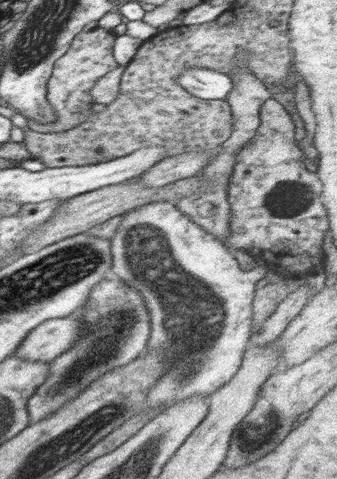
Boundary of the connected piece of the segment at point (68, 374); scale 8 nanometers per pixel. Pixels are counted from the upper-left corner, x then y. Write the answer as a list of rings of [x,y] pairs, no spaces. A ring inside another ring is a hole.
[[[118,277],[102,279],[88,297],[88,303],[82,311],[72,313],[84,323],[84,333],[69,350],[56,356],[49,367],[46,379],[36,388],[28,399],[30,423],[38,423],[52,413],[66,406],[74,397],[78,397],[100,375],[112,371],[112,367],[122,367],[134,361],[140,353],[146,351],[146,341],[150,335],[150,315],[140,293],[130,289]],[[94,307],[98,315],[94,315]]]

